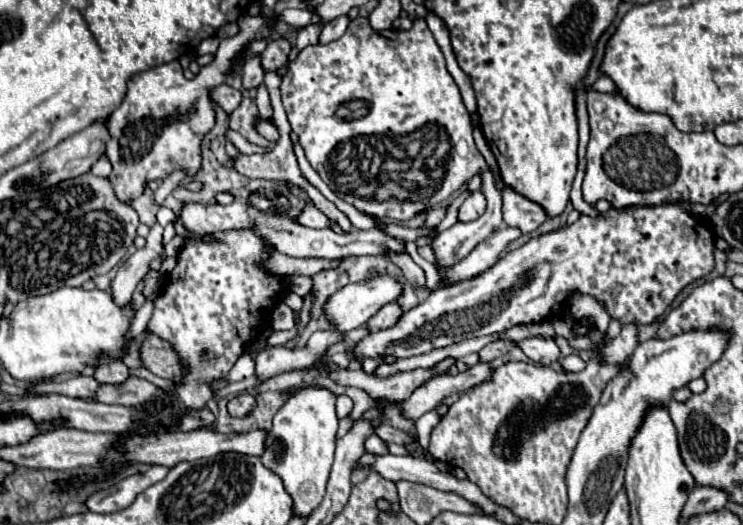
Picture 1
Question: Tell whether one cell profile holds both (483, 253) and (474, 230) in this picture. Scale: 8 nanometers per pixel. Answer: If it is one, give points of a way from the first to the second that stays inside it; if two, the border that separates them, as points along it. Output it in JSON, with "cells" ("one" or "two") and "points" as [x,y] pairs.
{"cells":"two","points":[[439,263],[450,265],[456,260],[461,260],[462,256],[469,255],[482,240],[490,237],[493,231],[500,229],[504,225]]}

